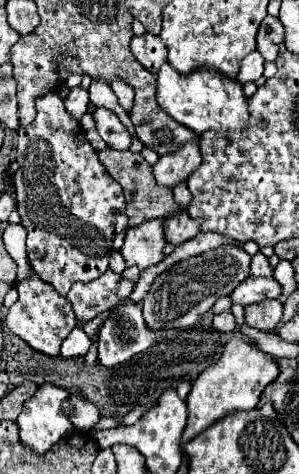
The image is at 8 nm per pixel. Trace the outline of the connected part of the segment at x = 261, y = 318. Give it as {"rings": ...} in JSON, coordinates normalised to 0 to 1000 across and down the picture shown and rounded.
{"rings":[[[886,633],[873,641],[839,641],[819,650],[819,679],[880,700],[913,696],[946,667],[946,646],[933,633]]]}

